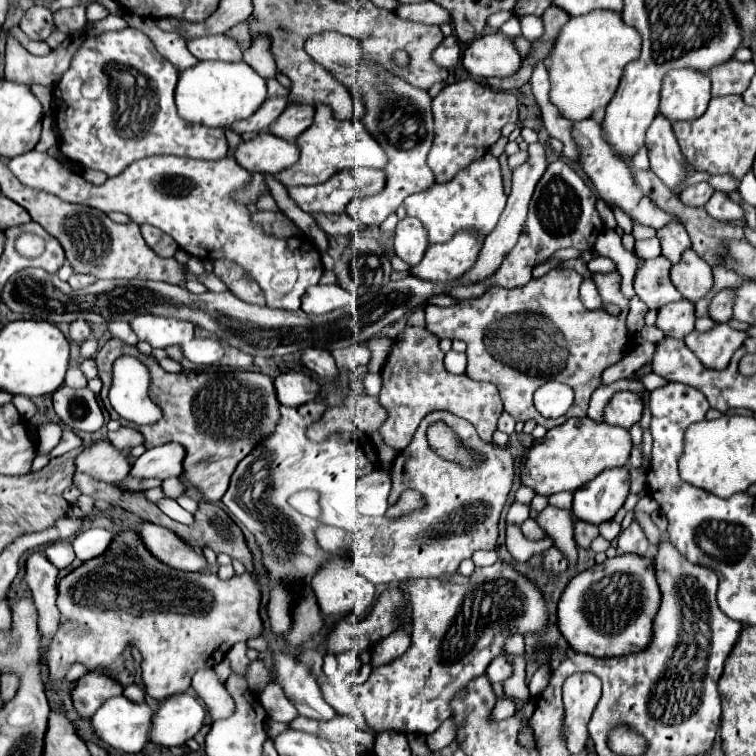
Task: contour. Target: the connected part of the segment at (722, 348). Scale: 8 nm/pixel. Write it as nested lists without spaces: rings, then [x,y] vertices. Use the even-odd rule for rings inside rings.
[[[721,323],[715,325],[709,333],[689,333],[685,337],[685,343],[707,369],[721,371],[729,365],[731,355],[737,351],[737,347],[741,347],[745,339],[745,331],[731,331],[727,323]]]

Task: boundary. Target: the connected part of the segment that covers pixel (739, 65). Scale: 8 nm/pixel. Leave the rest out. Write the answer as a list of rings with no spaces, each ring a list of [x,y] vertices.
[[[725,61],[709,71],[713,83],[713,97],[743,95],[755,75],[753,61]]]

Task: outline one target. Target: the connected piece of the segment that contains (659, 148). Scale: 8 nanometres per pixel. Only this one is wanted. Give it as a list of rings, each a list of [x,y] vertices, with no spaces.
[[[657,113],[653,123],[647,129],[647,151],[649,151],[649,163],[651,171],[673,191],[683,183],[685,179],[685,161],[681,155],[681,149],[677,145],[677,139],[673,135],[669,119],[665,115]]]

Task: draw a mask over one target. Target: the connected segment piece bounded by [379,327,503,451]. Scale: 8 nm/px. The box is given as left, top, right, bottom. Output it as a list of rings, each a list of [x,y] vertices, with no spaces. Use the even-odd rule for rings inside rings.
[[[405,327],[399,333],[393,349],[387,357],[387,363],[381,371],[383,389],[379,395],[379,403],[387,409],[387,419],[381,425],[379,433],[383,435],[385,443],[389,443],[395,451],[407,447],[413,439],[413,431],[417,429],[419,421],[435,411],[445,409],[457,417],[467,419],[477,429],[477,435],[483,441],[491,441],[491,435],[497,427],[497,419],[503,411],[499,391],[493,383],[473,381],[467,375],[453,375],[443,365],[443,351],[439,349],[439,337],[429,333],[427,329],[419,327]]]

